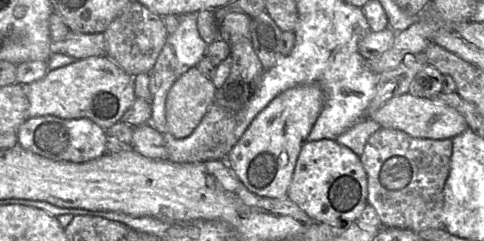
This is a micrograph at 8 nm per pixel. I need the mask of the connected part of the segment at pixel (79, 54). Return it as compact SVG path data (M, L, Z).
M70 31L64 40L52 41L52 53L66 54L75 59L105 56L106 40L103 33L80 33Z

